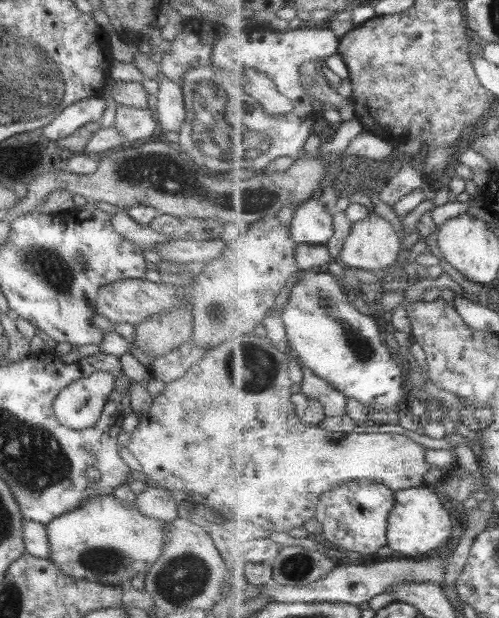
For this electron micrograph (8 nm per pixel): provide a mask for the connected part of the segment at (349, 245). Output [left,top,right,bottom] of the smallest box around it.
[337,211,401,273]

